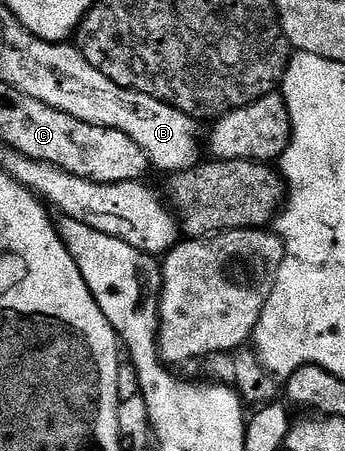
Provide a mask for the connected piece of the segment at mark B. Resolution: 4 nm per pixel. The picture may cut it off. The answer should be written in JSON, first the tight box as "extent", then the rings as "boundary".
{"extent":[80,74,199,174],"boundary":[[[94,74],[82,80],[81,103],[80,115],[84,122],[128,134],[128,138],[132,138],[132,142],[136,142],[136,146],[144,150],[155,169],[159,168],[160,171],[166,172],[165,174],[173,174],[188,170],[199,163],[199,125],[187,112],[176,110],[171,104],[152,98],[148,94],[140,94],[130,88],[111,84],[109,80]]]}

